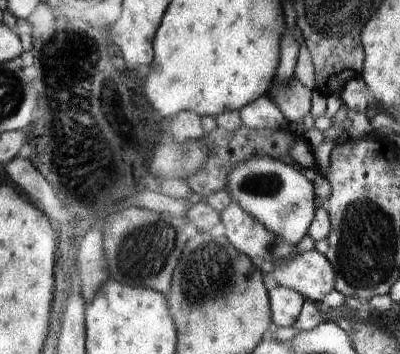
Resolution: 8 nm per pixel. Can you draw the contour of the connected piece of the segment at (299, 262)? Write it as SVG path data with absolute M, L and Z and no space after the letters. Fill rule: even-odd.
M315 249L302 254L295 254L290 260L285 261L282 266L275 267L271 277L279 287L295 290L298 294L305 296L306 300L311 300L317 304L335 287L335 272L333 272L329 260Z

